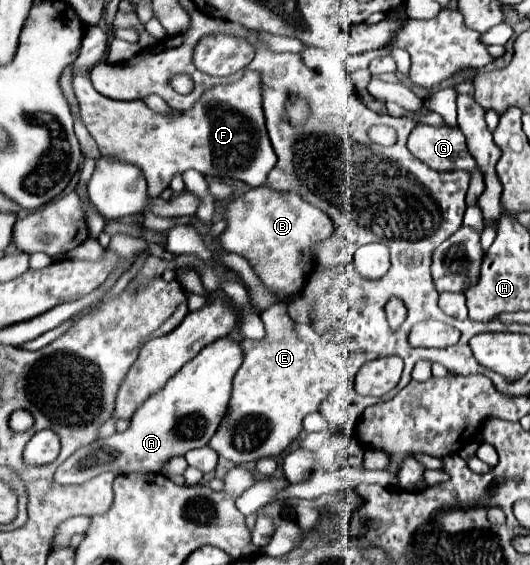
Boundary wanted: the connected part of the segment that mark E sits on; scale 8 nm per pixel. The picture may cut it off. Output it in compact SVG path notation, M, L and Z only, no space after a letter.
M277 302L277 304L273 304L273 306L271 306L271 308L267 308L267 310L265 310L265 312L261 312L261 320L263 320L263 324L265 324L265 330L267 330L267 338L265 338L265 340L243 340L243 342L241 342L241 346L243 346L243 350L245 350L245 360L243 360L243 364L241 364L241 368L239 368L239 370L237 370L237 374L235 374L235 380L233 380L233 396L231 396L231 402L229 402L229 410L227 410L227 414L225 414L225 418L223 418L223 420L221 420L221 424L219 424L219 428L217 428L217 432L215 432L215 436L213 436L213 438L211 438L211 442L209 442L209 446L211 446L211 448L213 448L213 450L215 450L215 452L217 452L217 454L219 454L219 456L223 456L223 458L227 458L227 460L231 460L231 462L233 462L233 464L245 464L245 462L253 462L253 460L261 460L261 458L267 458L267 456L277 456L277 454L281 454L281 452L283 452L283 450L285 450L285 448L287 448L287 446L289 446L289 444L291 444L291 442L293 442L293 440L295 440L295 438L297 438L297 436L299 436L299 432L301 432L301 430L303 430L303 418L305 418L305 416L307 416L307 414L311 414L311 412L317 412L317 410L319 410L319 404L321 404L321 402L323 402L323 400L325 400L325 398L327 398L327 394L329 394L329 392L333 392L333 390L337 390L337 388L339 388L339 390L341 390L341 392L339 392L339 394L341 394L341 396L340 396L340 397L339 397L339 398L341 398L341 404L342 404L342 403L345 403L345 404L347 404L347 400L353 400L353 398L347 398L347 396L345 396L345 392L355 392L355 390L354 390L354 380L353 380L353 390L347 390L347 386L349 386L349 384L345 384L345 382L343 382L343 374L341 374L341 368L343 368L343 364L351 364L351 358L353 358L353 357L342 357L342 360L343 360L343 362L346 362L346 363L340 363L340 357L320 357L320 356L318 356L318 355L315 355L315 352L313 352L313 346L311 346L311 344L309 344L309 342L305 342L305 340L301 340L301 338L299 338L299 336L297 336L297 332L295 332L295 322L293 322L293 320L291 320L291 318L289 318L289 314L287 314L287 304L285 304L285 302Z

